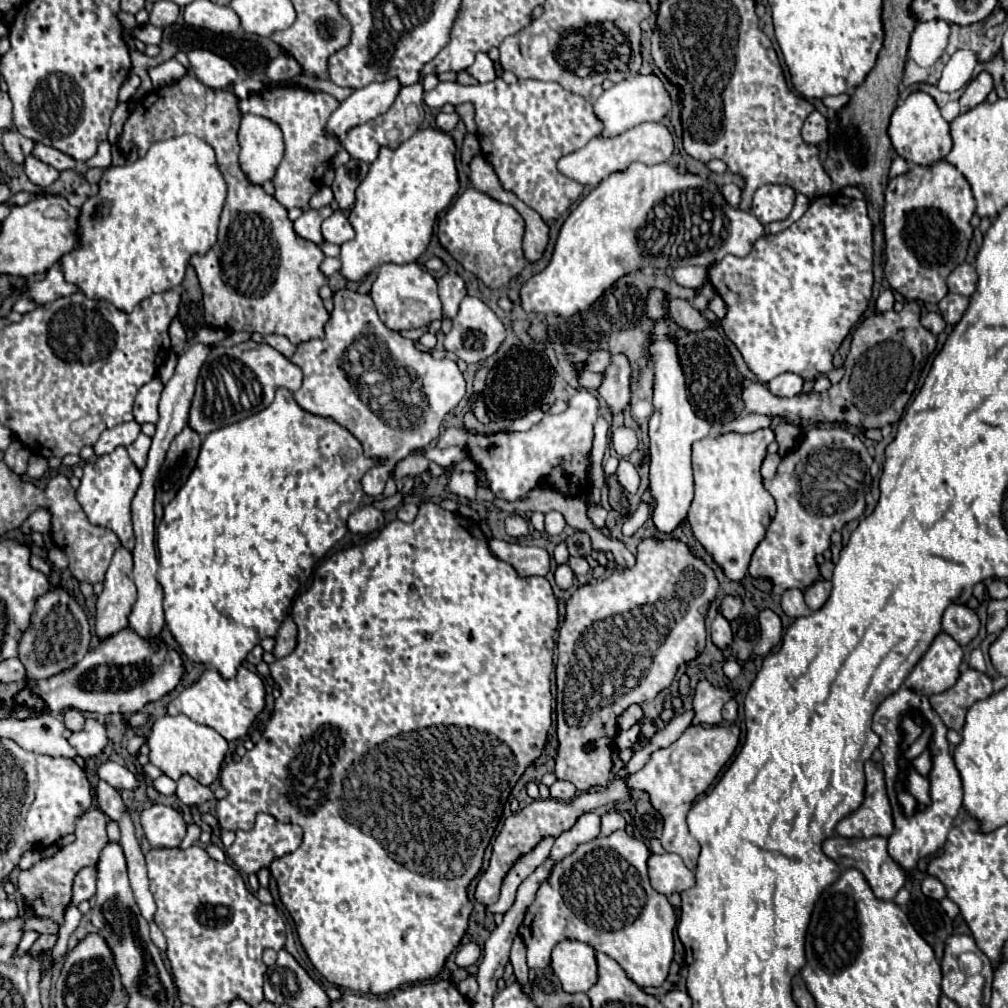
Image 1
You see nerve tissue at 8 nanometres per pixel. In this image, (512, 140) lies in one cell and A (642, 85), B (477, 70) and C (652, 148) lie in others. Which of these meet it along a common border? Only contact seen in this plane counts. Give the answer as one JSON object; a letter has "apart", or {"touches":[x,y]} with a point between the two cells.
{"A":{"touches":[596,117]},"B":{"touches":[488,81]},"C":{"touches":[567,154]}}

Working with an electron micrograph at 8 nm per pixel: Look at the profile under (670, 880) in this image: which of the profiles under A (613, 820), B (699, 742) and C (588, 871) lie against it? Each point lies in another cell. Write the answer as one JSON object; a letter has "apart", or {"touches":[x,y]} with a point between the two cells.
{"A":"apart","B":{"touches":[681,859]},"C":{"touches":[650,881]}}

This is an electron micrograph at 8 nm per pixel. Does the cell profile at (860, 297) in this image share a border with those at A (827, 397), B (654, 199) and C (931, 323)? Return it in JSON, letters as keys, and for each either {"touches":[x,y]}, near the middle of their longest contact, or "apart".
{"A":{"touches":[862,318]},"B":{"touches":[736,255]},"C":"apart"}

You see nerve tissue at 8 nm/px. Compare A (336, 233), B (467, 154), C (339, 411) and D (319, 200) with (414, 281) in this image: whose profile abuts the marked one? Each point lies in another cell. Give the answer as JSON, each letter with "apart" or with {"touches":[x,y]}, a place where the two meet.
{"A":"apart","B":"apart","C":{"touches":[380,317]},"D":"apart"}

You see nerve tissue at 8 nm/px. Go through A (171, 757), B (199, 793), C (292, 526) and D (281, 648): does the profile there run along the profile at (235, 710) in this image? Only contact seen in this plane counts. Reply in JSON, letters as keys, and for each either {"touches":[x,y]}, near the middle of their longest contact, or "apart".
{"A":{"touches":[202,724]},"B":"apart","C":{"touches":[222,676]},"D":"apart"}

